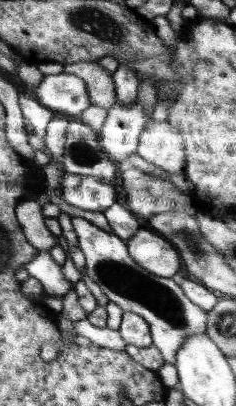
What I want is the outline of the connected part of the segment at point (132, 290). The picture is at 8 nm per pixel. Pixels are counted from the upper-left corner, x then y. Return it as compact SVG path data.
M81 215L70 217L70 220L85 258L86 274L91 281L123 311L132 311L143 317L150 327L152 345L159 349L165 363L175 365L187 339L191 339L191 335L207 333L208 312L193 303L172 278L155 275L135 263L126 240L99 229Z

